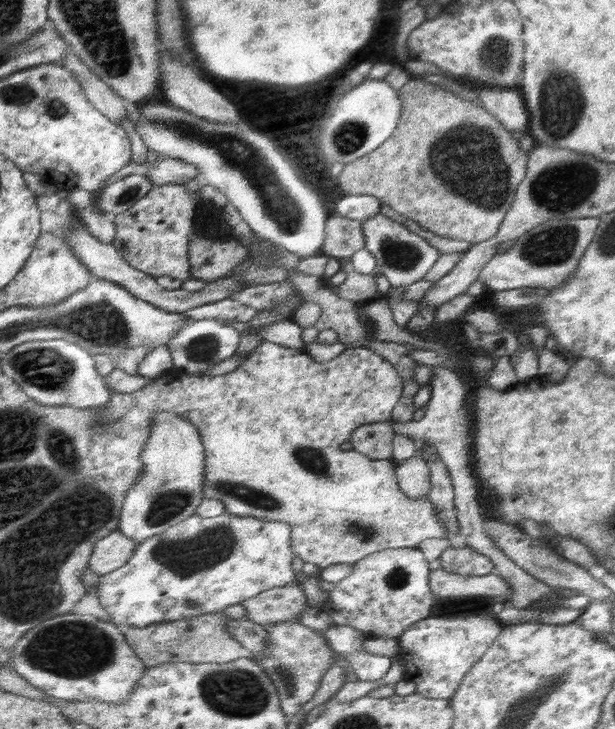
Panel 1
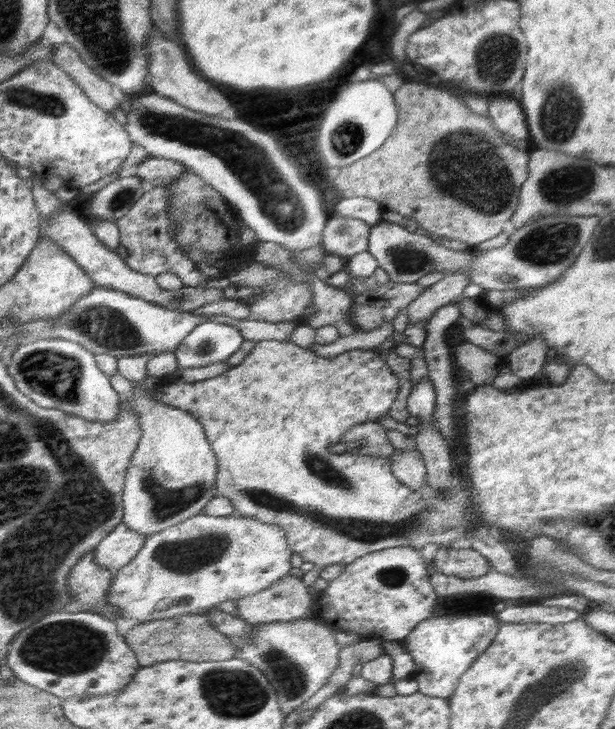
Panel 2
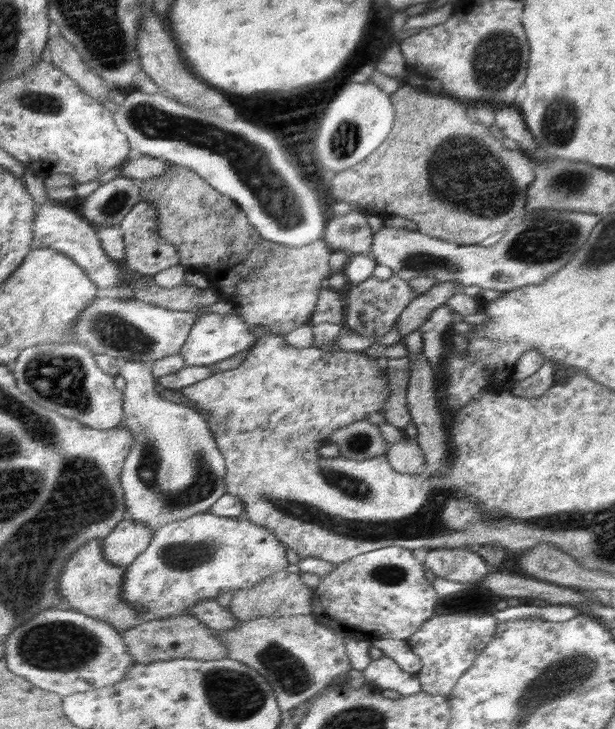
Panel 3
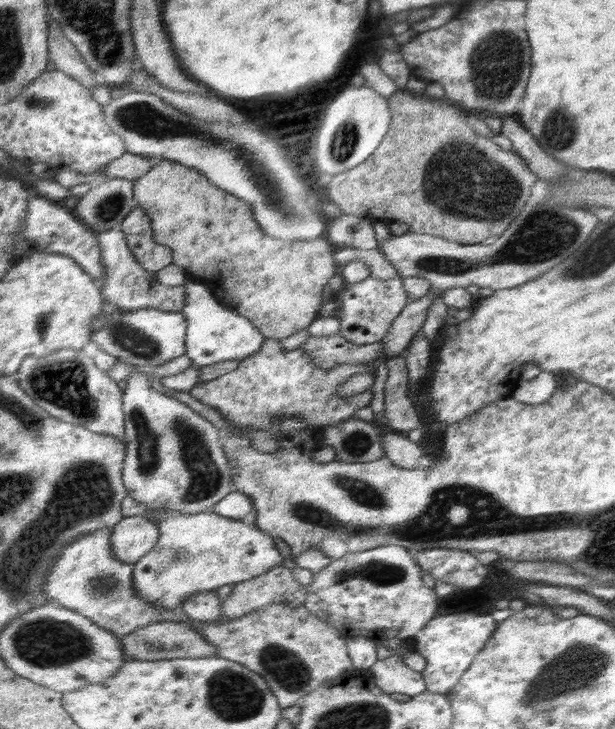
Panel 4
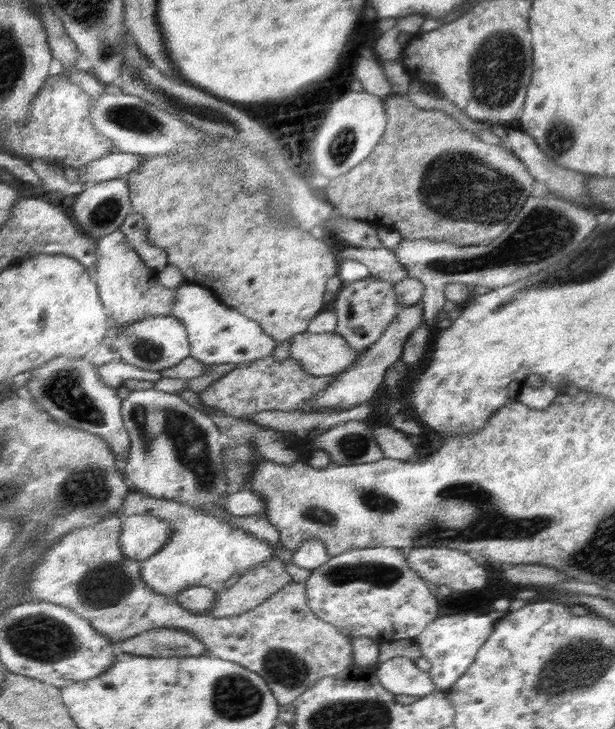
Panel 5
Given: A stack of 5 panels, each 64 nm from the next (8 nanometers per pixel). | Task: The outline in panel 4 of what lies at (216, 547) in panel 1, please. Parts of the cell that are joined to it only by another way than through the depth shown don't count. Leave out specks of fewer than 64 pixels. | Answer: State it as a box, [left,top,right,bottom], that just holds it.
[133,510,283,610]

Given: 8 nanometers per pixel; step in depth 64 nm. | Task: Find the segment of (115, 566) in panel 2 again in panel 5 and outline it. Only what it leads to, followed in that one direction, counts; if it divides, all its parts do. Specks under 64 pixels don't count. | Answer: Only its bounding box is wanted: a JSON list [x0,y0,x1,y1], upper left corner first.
[118,514,173,560]

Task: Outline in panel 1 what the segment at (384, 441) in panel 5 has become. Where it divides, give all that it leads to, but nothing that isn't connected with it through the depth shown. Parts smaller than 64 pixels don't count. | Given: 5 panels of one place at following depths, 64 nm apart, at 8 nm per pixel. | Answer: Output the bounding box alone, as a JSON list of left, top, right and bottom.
[395,456,430,498]

